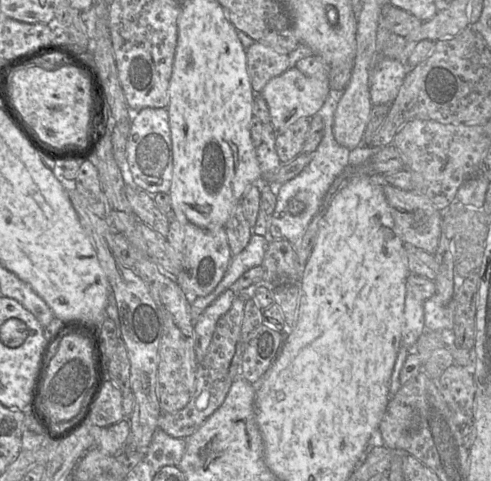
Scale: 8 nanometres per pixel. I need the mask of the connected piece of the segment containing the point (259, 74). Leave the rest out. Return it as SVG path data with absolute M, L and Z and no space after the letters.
M254 42L245 49L247 72L254 93L260 93L267 82L292 66L287 54L279 53L269 46Z

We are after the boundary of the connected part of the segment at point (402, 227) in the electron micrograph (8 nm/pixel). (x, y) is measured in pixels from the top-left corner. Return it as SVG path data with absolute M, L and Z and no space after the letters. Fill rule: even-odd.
M384 184L382 191L389 206L395 228L402 241L434 255L441 235L442 212L419 191L407 191L390 184Z

